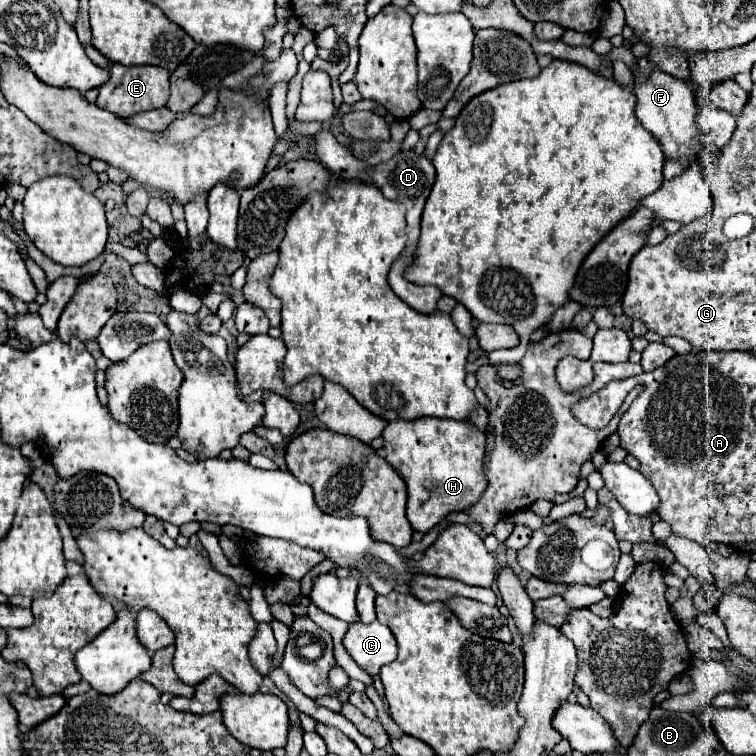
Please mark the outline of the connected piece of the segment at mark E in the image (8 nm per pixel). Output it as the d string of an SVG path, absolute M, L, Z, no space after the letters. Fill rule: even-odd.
M113 63L109 73L111 73L109 81L99 87L97 107L107 109L119 117L129 117L139 111L163 107L169 97L169 73L163 67L153 67L153 65L125 67L121 63Z

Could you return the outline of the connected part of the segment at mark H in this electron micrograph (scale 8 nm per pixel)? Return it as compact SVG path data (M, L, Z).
M417 419L417 423L393 421L383 431L385 461L407 483L407 519L415 531L427 533L453 511L473 507L487 483L483 457L487 437L473 423L453 423L451 419Z

